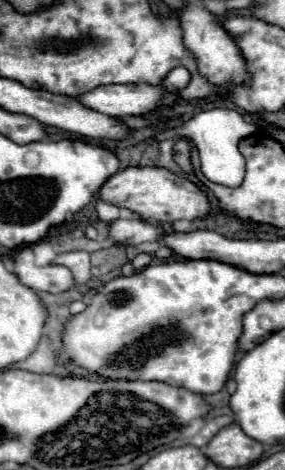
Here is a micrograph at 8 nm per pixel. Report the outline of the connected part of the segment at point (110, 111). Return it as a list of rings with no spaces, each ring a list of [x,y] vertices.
[[[173,68],[165,78],[163,84],[107,84],[99,86],[87,94],[79,96],[79,102],[91,110],[103,112],[107,116],[145,116],[147,112],[155,112],[167,106],[173,106],[179,100],[179,92],[187,88],[191,74],[185,68]]]

